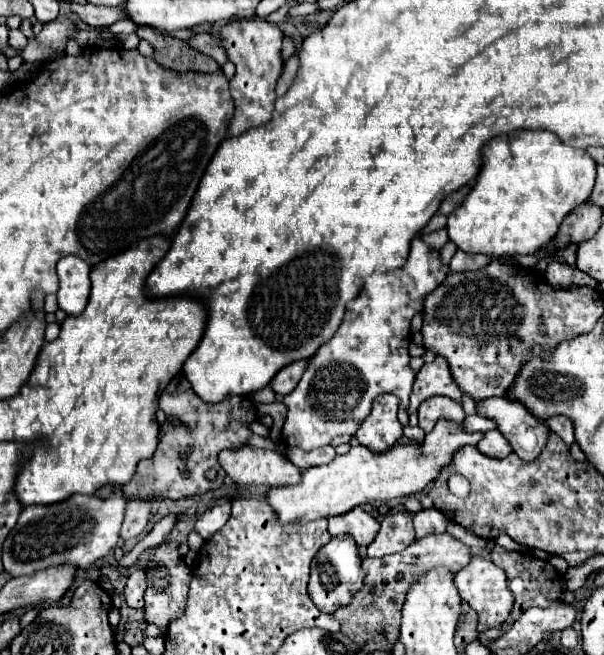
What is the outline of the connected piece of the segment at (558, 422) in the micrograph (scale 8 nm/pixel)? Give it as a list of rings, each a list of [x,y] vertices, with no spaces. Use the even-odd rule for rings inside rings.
[[[551,417],[549,421],[547,421],[547,425],[549,425],[549,429],[553,431],[553,433],[557,433],[563,441],[565,441],[565,445],[573,445],[575,443],[575,437],[573,437],[573,423],[567,419],[567,417]]]

